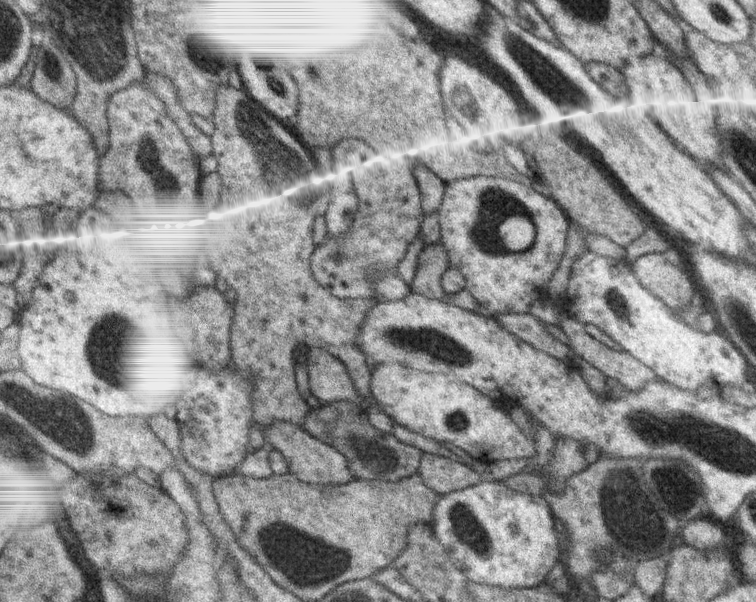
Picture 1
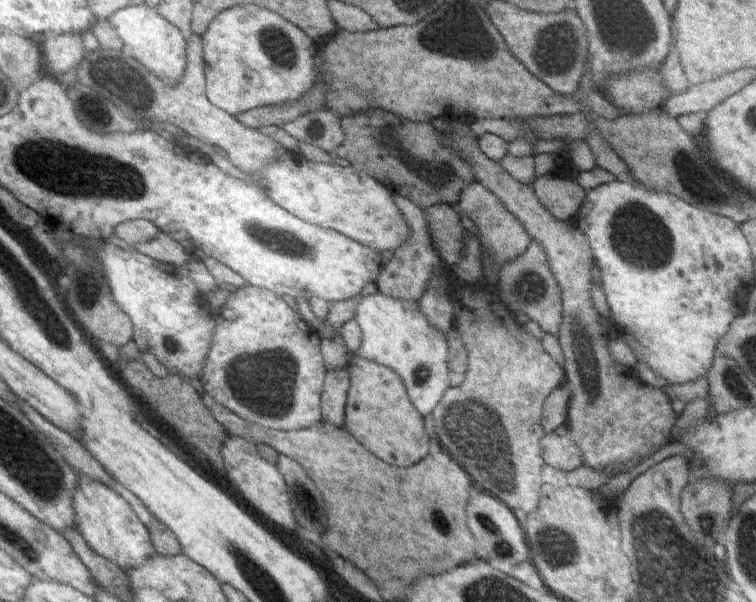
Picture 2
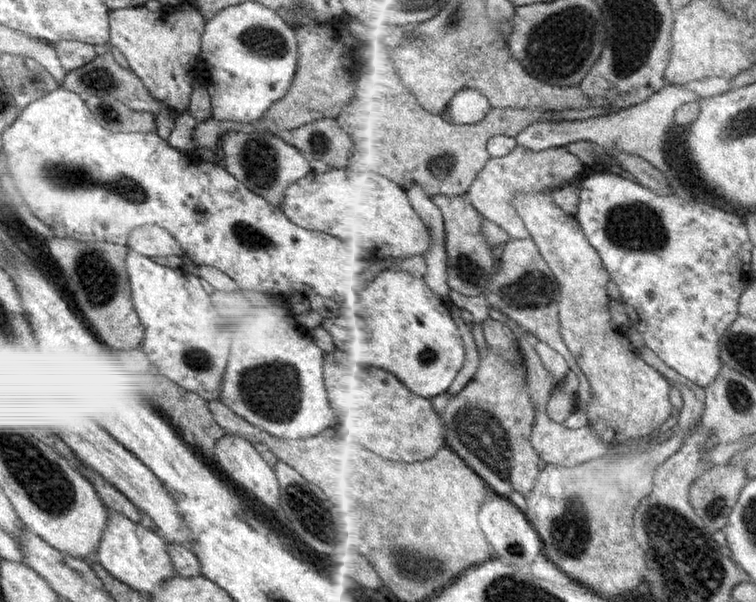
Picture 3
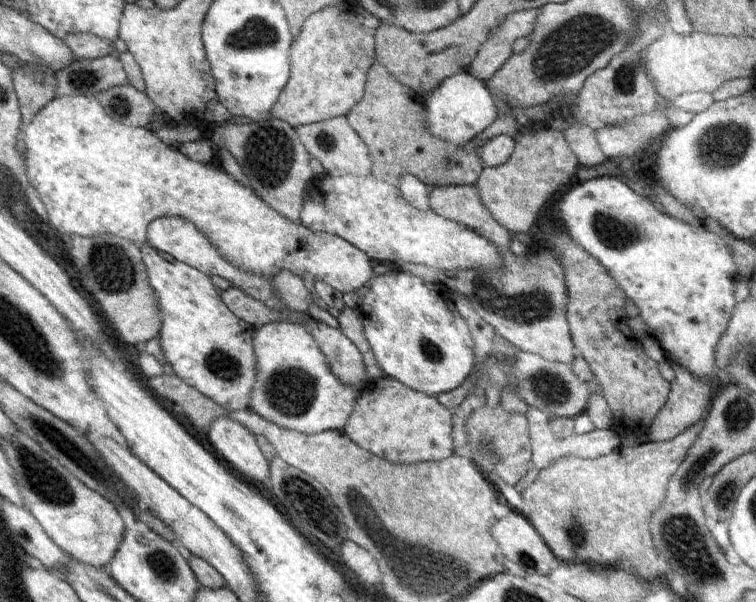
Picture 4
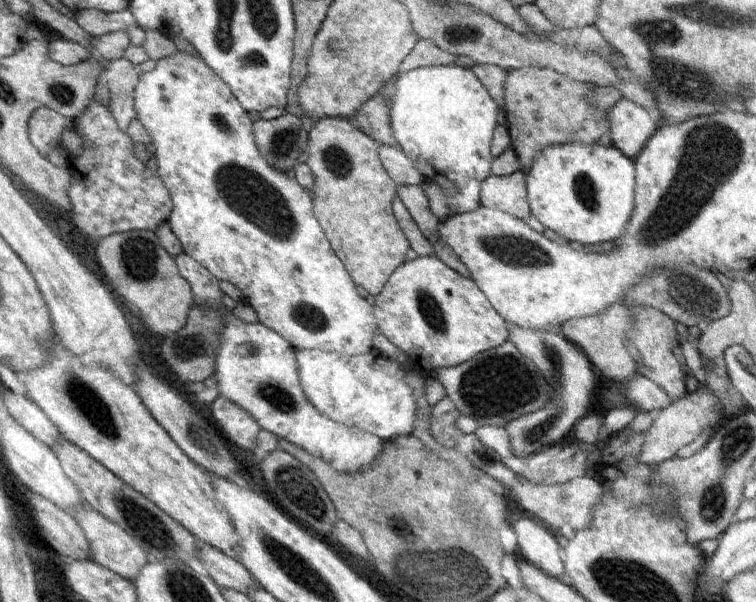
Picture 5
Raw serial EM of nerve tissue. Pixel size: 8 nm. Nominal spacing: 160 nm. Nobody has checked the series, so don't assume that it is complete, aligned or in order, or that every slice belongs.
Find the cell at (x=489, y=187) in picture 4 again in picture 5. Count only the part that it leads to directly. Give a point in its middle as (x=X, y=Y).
(x=543, y=109)

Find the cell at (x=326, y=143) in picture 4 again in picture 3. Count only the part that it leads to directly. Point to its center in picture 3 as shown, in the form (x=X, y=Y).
(x=324, y=140)

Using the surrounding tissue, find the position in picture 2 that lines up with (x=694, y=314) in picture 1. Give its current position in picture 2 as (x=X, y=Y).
(x=66, y=289)

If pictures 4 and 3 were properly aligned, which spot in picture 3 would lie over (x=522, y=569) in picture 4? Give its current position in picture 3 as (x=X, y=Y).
(x=523, y=564)

